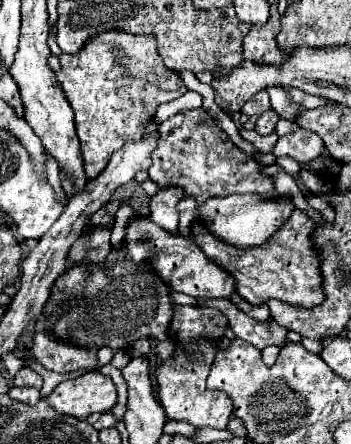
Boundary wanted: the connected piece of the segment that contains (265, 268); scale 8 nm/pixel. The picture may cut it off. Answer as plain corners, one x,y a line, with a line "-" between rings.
294,210
290,220
274,234
274,238
260,248
238,250
218,240
212,232
206,232
206,228
200,224
192,226
192,236
210,260
214,260
218,266
222,266
236,278
236,292
250,304
260,306
276,298
292,306
314,308
324,302
324,288
320,280
320,256
316,256
316,248
312,248
314,228
316,224
302,210

